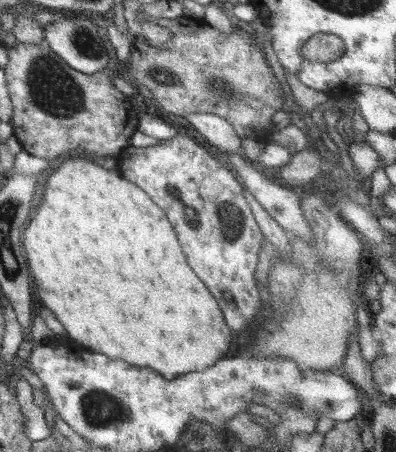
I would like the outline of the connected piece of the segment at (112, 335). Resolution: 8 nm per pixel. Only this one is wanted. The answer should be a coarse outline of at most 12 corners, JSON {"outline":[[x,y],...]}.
{"outline":[[87,158],[23,231],[71,339],[166,380],[232,329],[143,188]]}

